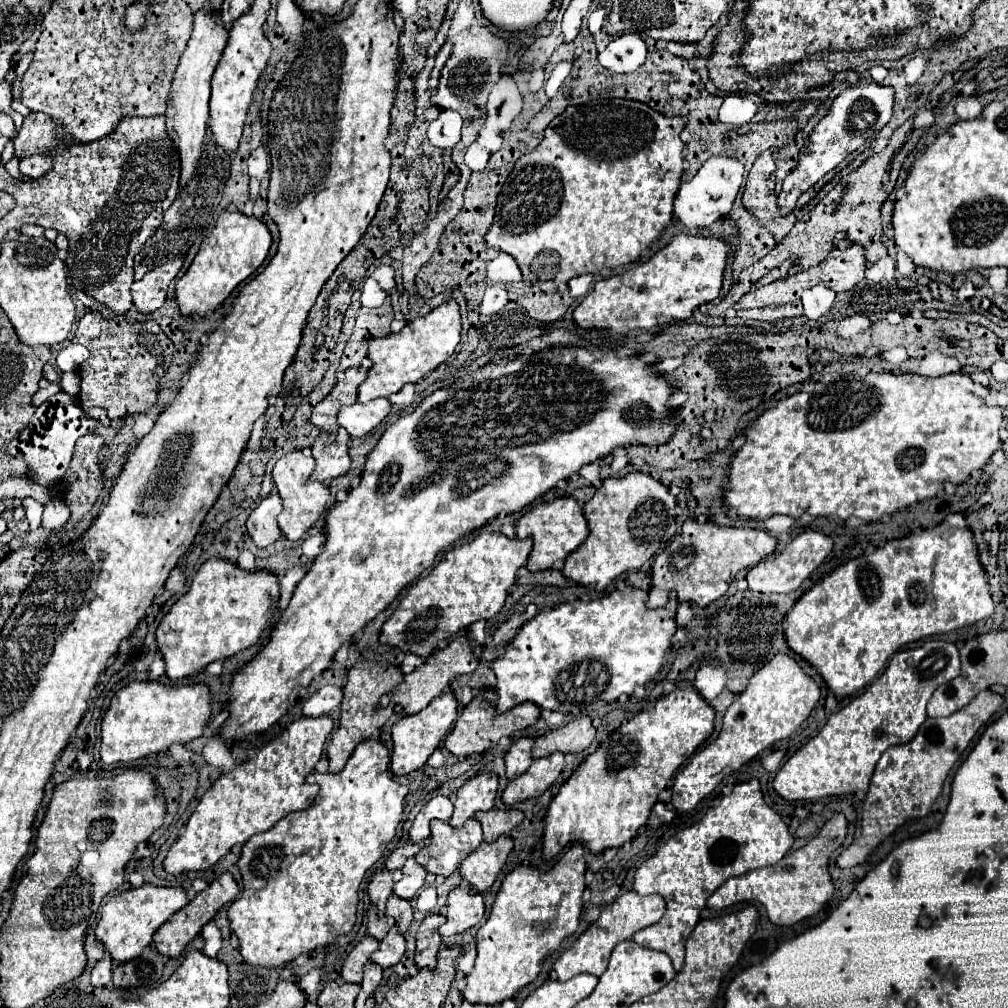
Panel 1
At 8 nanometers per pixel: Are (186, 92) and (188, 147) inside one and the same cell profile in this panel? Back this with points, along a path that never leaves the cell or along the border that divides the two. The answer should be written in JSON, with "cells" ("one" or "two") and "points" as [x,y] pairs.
{"cells":"one","points":[[188,119]]}

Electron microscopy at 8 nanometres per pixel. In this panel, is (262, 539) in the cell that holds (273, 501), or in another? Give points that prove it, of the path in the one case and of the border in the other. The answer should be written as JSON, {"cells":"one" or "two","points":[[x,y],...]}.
{"cells":"one","points":[[260,526]]}

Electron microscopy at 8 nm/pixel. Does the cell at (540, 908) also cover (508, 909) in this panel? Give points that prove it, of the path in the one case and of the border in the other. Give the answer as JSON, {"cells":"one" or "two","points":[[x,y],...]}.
{"cells":"one","points":[[535,912]]}

